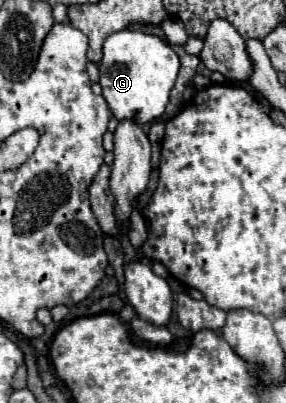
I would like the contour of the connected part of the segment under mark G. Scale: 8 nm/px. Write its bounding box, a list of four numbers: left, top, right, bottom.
[98,30,180,126]

